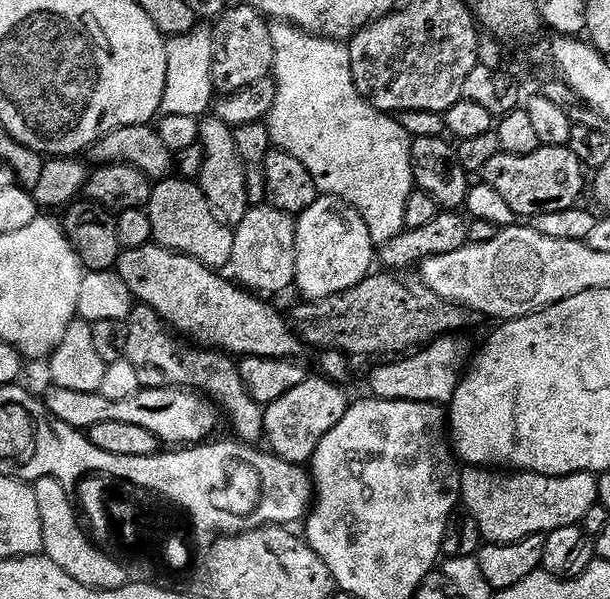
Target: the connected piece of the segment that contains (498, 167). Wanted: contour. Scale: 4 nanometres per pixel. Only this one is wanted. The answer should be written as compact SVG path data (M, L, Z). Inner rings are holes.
M545 145L533 151L533 155L513 155L501 151L489 159L481 177L486 185L497 191L497 195L501 195L501 199L505 199L516 218L533 219L537 215L576 208L580 204L579 196L583 193L583 173L585 166L568 146Z

